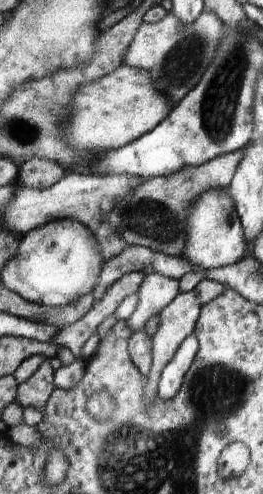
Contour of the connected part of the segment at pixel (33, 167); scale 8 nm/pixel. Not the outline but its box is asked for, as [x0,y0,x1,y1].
[17,158,65,189]

